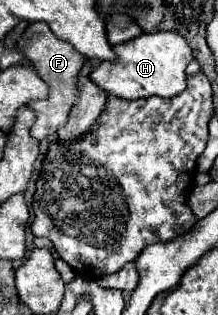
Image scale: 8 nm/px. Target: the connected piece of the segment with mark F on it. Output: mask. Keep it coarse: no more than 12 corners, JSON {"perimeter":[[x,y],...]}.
{"perimeter":[[46,23],[28,25],[18,49],[50,85],[32,101],[32,137],[68,123],[86,63]]}

